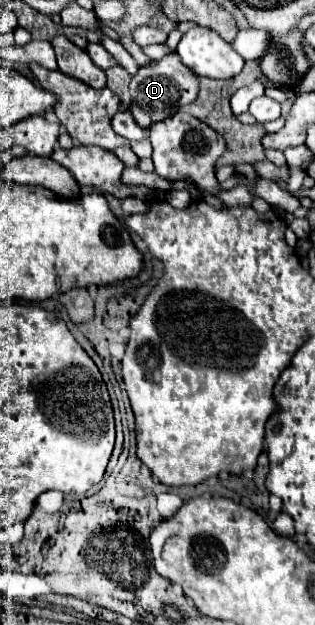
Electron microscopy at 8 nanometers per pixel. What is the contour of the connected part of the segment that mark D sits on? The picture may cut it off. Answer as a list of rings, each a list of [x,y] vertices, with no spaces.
[[[172,53],[172,55],[162,57],[160,61],[152,61],[152,63],[140,67],[138,73],[132,77],[130,113],[132,113],[134,121],[148,133],[150,125],[172,117],[184,105],[192,103],[192,99],[196,99],[196,95],[198,95],[198,77],[188,67],[182,65],[182,61],[178,59],[176,53]]]

